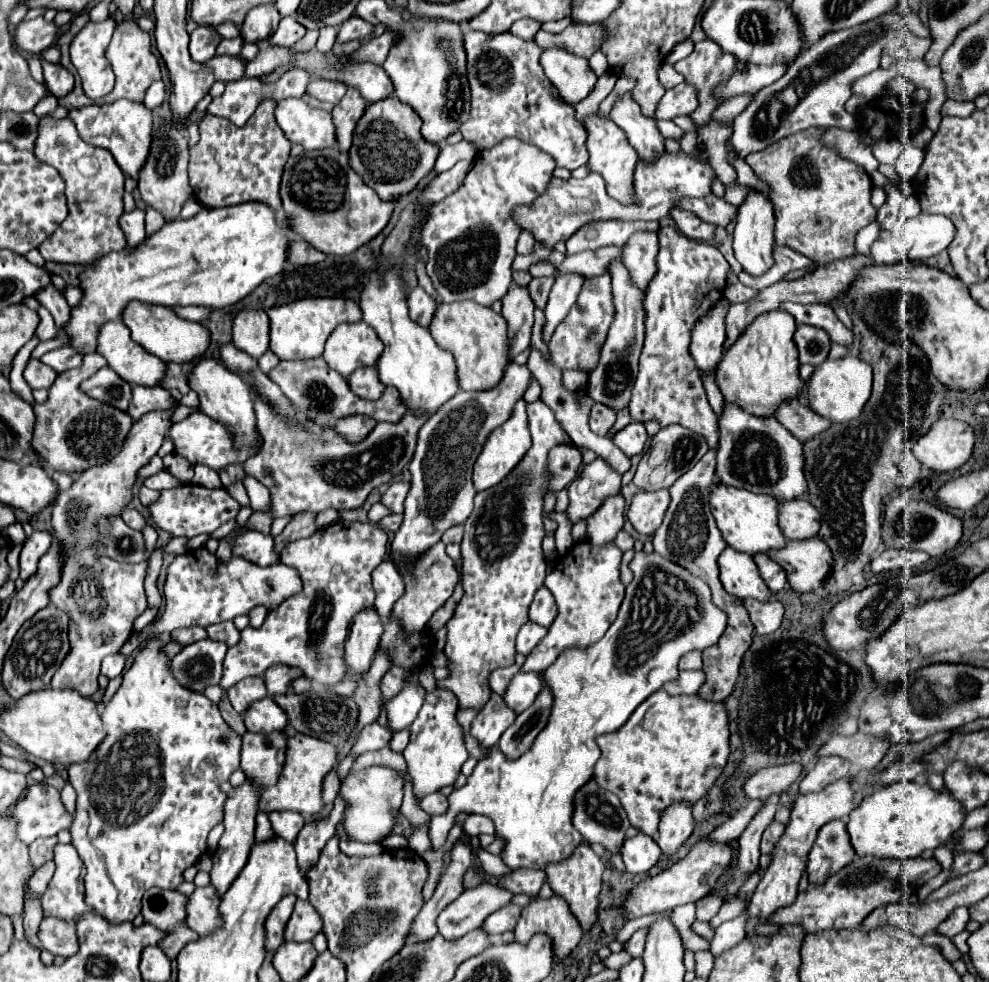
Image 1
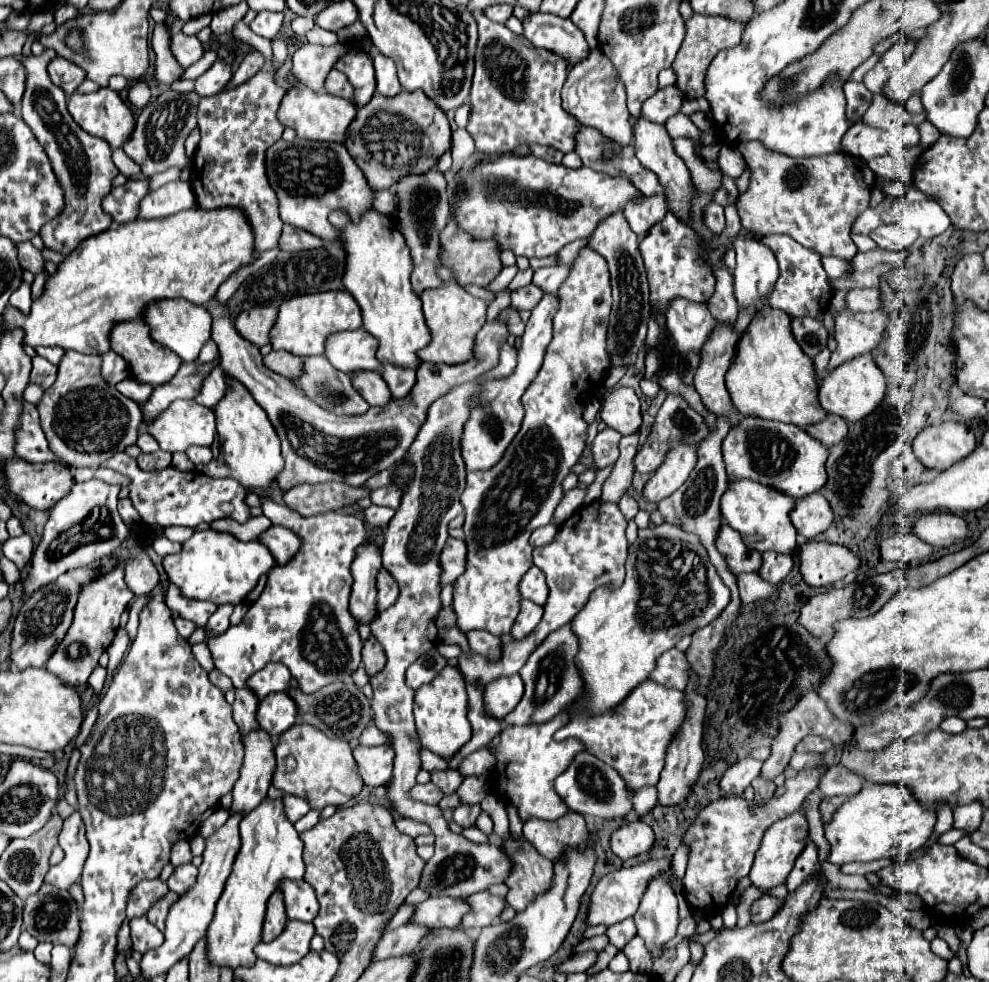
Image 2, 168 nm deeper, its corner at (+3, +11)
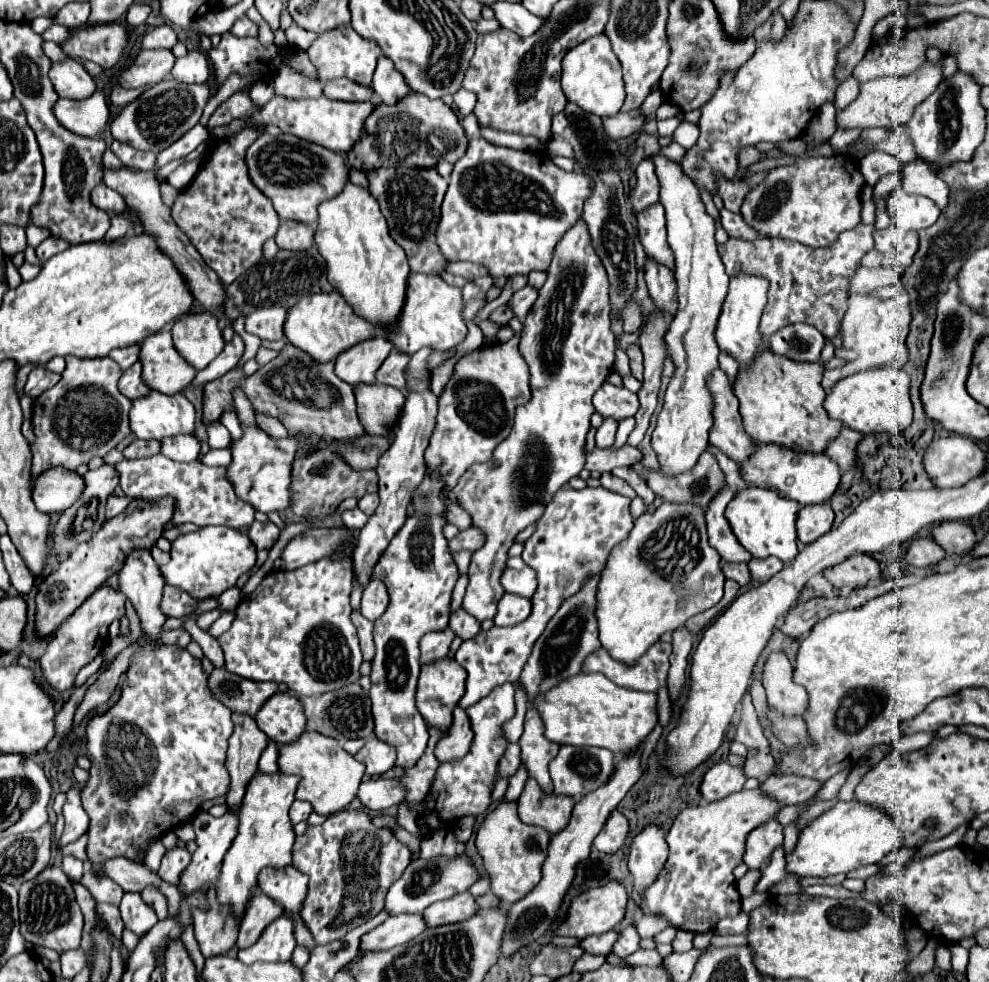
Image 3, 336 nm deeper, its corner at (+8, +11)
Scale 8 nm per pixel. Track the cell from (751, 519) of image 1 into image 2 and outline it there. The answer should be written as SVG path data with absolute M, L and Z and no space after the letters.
M741 479L731 481L721 497L721 515L727 521L727 525L741 533L741 539L751 549L765 553L765 551L779 551L779 553L793 553L797 545L797 531L789 521L789 509L793 507L793 501L789 495L771 489L767 485Z

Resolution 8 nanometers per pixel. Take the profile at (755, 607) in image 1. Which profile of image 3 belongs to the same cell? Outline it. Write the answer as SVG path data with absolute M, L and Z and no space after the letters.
M724 563L722 571L724 571L726 579L734 579L734 581L738 581L740 585L746 585L746 583L752 579L746 563Z

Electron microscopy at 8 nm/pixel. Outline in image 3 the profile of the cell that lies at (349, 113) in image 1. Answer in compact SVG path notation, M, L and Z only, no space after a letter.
M342 25L338 29L332 29L330 33L318 35L316 41L310 45L308 53L310 53L310 61L316 65L322 81L346 77L360 85L370 85L372 73L376 69L378 57L382 55L382 49L376 45L376 41L368 41L368 39L360 37L350 25Z

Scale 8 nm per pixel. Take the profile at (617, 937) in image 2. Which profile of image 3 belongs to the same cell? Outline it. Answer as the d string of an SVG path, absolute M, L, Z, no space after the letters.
M608 931L602 935L592 935L592 937L584 937L578 947L584 953L592 953L592 955L608 955L612 949L612 943L616 941L618 931Z

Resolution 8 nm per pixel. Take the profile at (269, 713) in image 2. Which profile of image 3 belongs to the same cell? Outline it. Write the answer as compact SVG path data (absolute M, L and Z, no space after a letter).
M288 693L272 695L256 715L258 727L270 741L286 745L306 731L306 715L300 699Z

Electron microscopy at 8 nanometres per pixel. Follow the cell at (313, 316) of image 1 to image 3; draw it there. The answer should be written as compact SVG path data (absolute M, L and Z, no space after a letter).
M338 291L332 293L318 293L318 295L308 295L300 299L288 313L284 333L292 345L298 349L304 349L308 355L312 355L320 363L334 361L344 349L350 349L352 345L358 345L362 341L368 341L376 337L376 331L364 317L356 317L354 309L340 297Z

